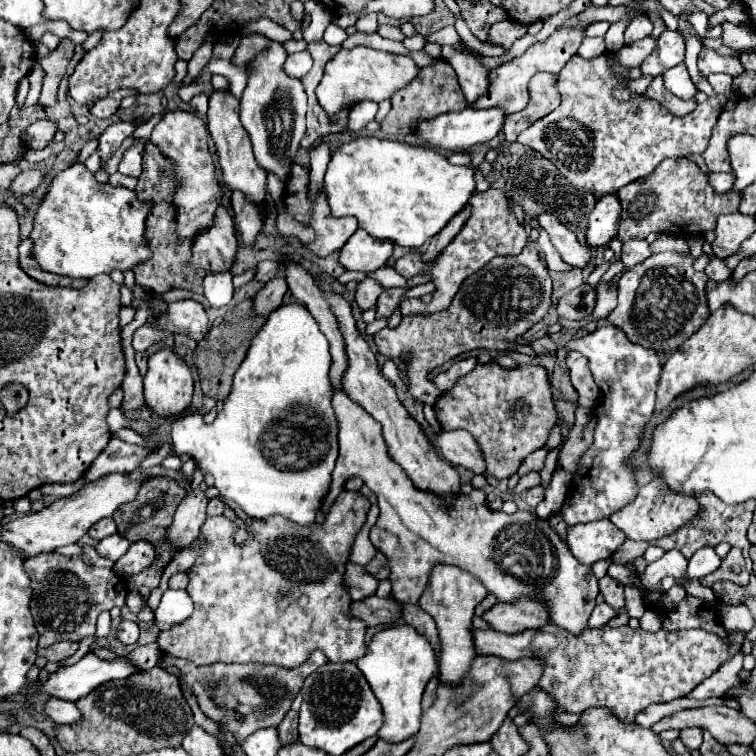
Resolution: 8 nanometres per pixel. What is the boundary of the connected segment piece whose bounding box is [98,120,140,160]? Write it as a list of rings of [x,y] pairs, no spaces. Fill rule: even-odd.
[[[124,120],[110,124],[110,126],[102,132],[102,136],[100,136],[100,146],[98,146],[98,148],[100,148],[102,160],[110,158],[112,152],[122,144],[122,140],[128,138],[128,136],[132,136],[138,126],[140,126],[140,122],[124,122]]]

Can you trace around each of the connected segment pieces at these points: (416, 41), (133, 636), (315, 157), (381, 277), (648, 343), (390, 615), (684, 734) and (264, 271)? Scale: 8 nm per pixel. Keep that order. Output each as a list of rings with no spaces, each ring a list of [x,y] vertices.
[[[415,34],[411,37],[406,37],[402,41],[403,45],[408,51],[419,51],[424,49],[427,41],[426,38],[420,34]]]
[[[122,620],[118,624],[118,630],[116,630],[116,638],[122,642],[122,644],[136,644],[140,636],[140,630],[138,630],[138,624],[132,622],[132,620]]]
[[[320,144],[318,148],[314,148],[310,152],[310,192],[312,194],[318,192],[322,180],[324,180],[328,162],[330,162],[330,150],[326,144]]]
[[[380,268],[380,270],[376,270],[376,272],[372,272],[372,274],[368,274],[370,278],[374,278],[376,282],[380,282],[382,284],[382,288],[396,288],[396,286],[406,286],[406,278],[404,276],[400,276],[396,270],[392,270],[392,268]]]
[[[660,252],[646,258],[642,264],[624,272],[618,282],[618,306],[610,312],[608,320],[620,328],[628,340],[640,344],[644,348],[652,348],[658,354],[670,354],[684,344],[710,316],[706,306],[706,284],[708,276],[704,272],[696,272],[692,268],[692,256],[682,256],[678,252]]]
[[[370,596],[362,602],[352,602],[350,606],[352,616],[364,620],[368,626],[380,626],[380,624],[394,624],[402,620],[402,604],[394,598],[378,598]]]
[[[686,728],[680,732],[680,740],[684,742],[684,746],[692,752],[698,750],[702,744],[702,730],[700,728]]]
[[[260,262],[258,264],[258,272],[256,272],[256,280],[266,284],[268,280],[272,280],[278,272],[278,264],[276,262]]]

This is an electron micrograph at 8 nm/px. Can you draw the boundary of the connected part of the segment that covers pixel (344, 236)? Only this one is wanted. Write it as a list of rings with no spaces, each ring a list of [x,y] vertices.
[[[302,164],[292,166],[292,172],[288,176],[288,184],[286,184],[286,190],[284,190],[284,204],[288,206],[288,212],[292,214],[294,220],[298,220],[304,226],[314,228],[316,236],[306,248],[320,258],[340,250],[348,242],[348,238],[358,230],[358,220],[356,218],[336,218],[336,216],[332,216],[332,212],[328,208],[328,202],[326,202],[326,196],[324,196],[324,188],[320,188],[318,198],[312,200],[312,194],[308,192],[308,168],[302,166]]]

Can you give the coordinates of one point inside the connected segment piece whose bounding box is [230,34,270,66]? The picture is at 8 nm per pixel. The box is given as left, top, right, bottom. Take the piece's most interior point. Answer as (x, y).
(250, 45)

